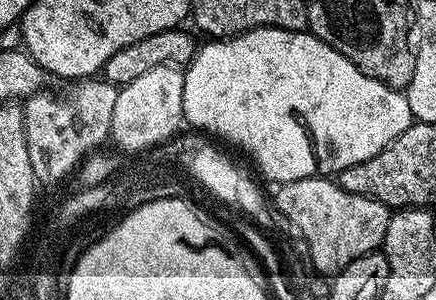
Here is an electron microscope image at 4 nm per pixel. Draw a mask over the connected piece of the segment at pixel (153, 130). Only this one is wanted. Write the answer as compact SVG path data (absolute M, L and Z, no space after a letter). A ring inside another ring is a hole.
M160 65L156 69L148 69L148 73L140 73L136 81L125 83L124 86L118 88L110 126L113 142L118 142L126 151L145 153L150 148L163 144L179 134L178 126L183 126L184 123L183 109L183 68Z

